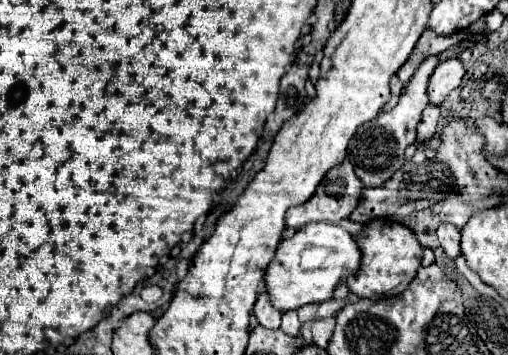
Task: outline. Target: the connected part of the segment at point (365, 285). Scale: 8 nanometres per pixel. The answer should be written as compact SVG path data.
M374 218L364 226L356 242L362 252L362 260L358 274L352 280L348 280L350 292L354 292L358 298L368 300L380 300L386 296L402 294L414 280L422 262L422 246L414 232L408 226L390 218Z

